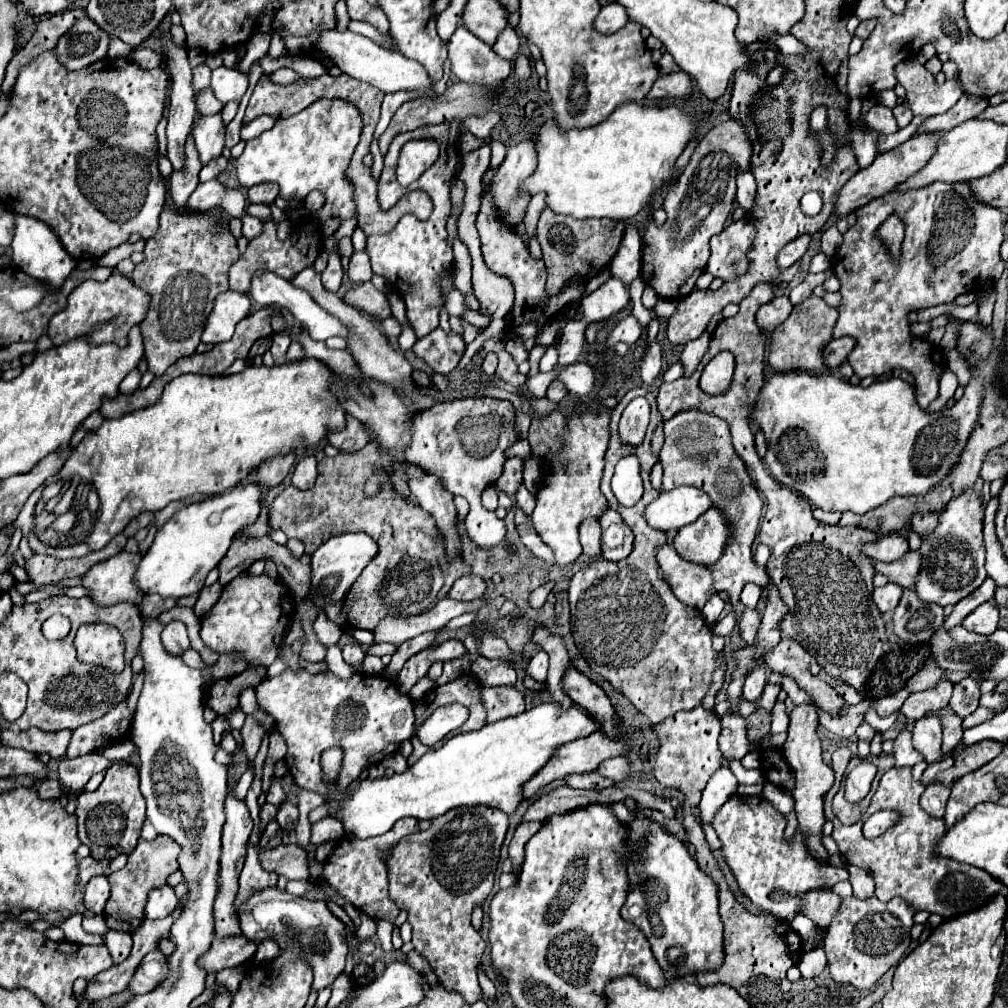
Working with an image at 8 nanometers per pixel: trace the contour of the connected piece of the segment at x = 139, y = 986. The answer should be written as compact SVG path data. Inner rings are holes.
M152 951L150 955L146 955L142 959L142 963L138 965L134 977L128 983L128 989L134 991L134 995L142 995L152 991L168 973L168 963L166 957L162 955L162 951Z

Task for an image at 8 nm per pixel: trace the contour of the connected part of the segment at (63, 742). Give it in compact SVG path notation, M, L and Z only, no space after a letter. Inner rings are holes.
M4 729L2 731L2 743L8 747L20 747L24 751L44 755L48 753L50 757L58 759L66 753L66 747L70 743L72 731L56 731L56 733L46 733L40 729L28 729L22 733L14 733Z

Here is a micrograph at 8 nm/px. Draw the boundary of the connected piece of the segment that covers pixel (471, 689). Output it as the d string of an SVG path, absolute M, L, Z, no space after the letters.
M470 673L458 677L456 681L450 681L446 685L440 685L440 687L434 687L432 691L428 691L414 707L416 721L418 723L426 721L426 717L434 709L448 705L448 703L460 703L460 705L468 707L470 717L466 721L466 729L478 731L486 725L486 711L480 701L480 687Z

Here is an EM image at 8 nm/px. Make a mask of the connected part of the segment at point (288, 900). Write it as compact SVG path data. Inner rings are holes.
M278 887L260 889L252 893L246 903L240 905L240 927L244 937L252 941L264 941L274 939L282 949L290 941L298 941L304 947L304 955L310 961L314 969L314 983L312 987L324 989L326 985L332 985L332 981L344 971L344 961L348 955L348 943L346 943L346 929L340 919L336 919L324 901L312 901L306 897L296 897L286 891L280 891Z

